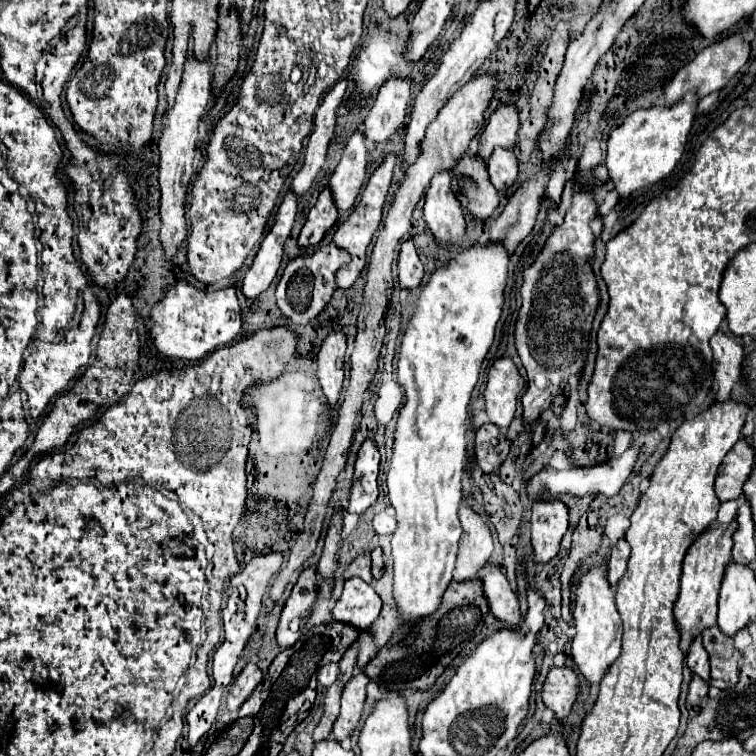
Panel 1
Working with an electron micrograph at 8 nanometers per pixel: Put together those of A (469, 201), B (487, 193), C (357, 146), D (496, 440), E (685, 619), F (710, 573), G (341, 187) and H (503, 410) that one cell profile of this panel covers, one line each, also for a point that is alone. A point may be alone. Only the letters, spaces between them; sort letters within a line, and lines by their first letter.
A B
C G
D
E F
H

